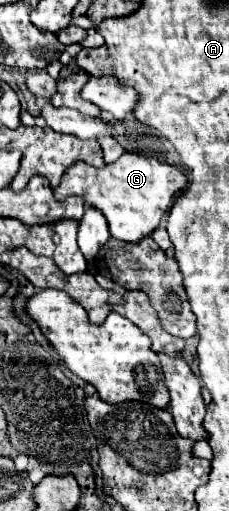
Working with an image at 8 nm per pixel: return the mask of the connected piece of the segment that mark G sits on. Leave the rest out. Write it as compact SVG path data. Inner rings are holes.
M123 154L117 162L107 164L105 168L93 168L85 162L73 164L61 180L61 184L53 190L57 200L67 196L81 196L85 202L99 212L109 222L111 236L121 242L141 242L151 236L159 226L163 214L171 208L173 198L183 192L187 186L187 178L175 166L163 164L157 158L147 158L139 154Z

